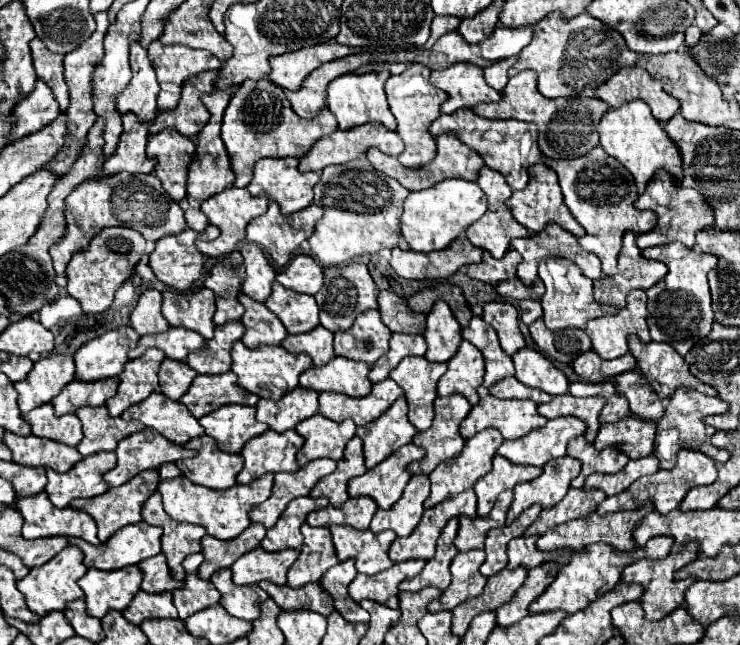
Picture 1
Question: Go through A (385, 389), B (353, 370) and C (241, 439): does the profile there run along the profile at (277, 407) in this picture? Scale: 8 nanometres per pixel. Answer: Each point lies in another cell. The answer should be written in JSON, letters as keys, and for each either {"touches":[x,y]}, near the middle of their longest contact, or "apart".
{"A":{"touches":[318,403]},"B":{"touches":[309,388]},"C":{"touches":[259,420]}}

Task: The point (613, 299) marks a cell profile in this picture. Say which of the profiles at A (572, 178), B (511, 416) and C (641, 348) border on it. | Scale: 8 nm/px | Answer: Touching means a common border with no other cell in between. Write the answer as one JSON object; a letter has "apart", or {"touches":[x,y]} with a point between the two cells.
{"A":{"touches":[619,252]},"B":"apart","C":"apart"}

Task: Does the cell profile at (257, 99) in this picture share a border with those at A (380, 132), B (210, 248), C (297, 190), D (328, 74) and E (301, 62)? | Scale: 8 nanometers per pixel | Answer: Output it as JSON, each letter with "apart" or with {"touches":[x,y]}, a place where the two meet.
{"A":{"touches":[317,141]},"B":{"touches":[239,187]},"C":{"touches":[268,157]},"D":{"touches":[296,112]},"E":{"touches":[275,83]}}

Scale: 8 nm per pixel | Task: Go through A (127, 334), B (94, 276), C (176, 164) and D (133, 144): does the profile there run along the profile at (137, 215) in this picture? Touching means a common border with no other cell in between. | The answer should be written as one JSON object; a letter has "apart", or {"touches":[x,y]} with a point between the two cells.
{"A":"apart","B":{"touches":[97,233]},"C":{"touches":[163,188]},"D":{"touches":[128,173]}}

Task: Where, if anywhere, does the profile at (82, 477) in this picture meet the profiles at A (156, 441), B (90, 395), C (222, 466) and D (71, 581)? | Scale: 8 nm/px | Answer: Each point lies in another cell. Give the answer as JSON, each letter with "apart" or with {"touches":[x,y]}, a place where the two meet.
{"A":{"touches":[108,470]},"B":"apart","C":"apart","D":"apart"}

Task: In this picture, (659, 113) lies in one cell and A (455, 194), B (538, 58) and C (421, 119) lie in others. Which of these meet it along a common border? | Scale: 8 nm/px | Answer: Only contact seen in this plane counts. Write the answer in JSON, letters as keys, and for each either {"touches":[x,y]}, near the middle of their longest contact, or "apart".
{"A":"apart","B":{"touches":[613,75]},"C":"apart"}

